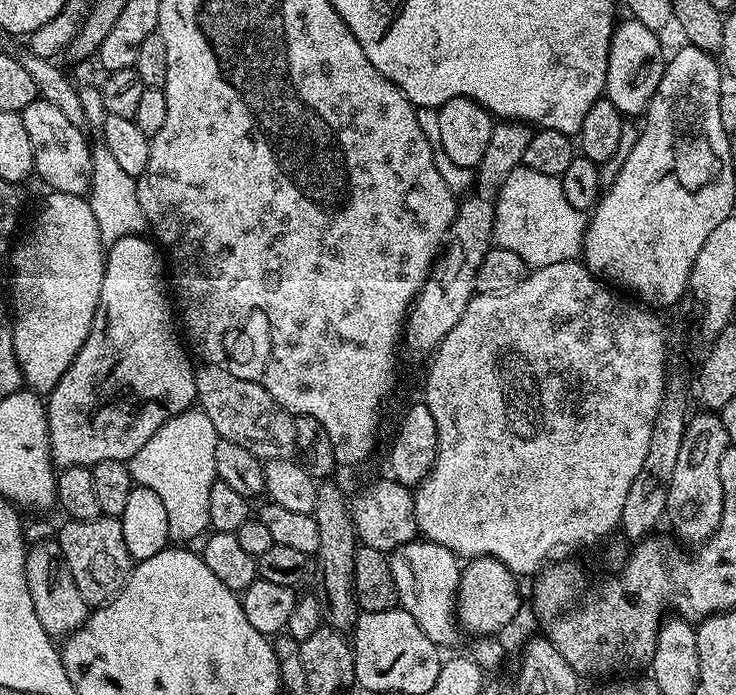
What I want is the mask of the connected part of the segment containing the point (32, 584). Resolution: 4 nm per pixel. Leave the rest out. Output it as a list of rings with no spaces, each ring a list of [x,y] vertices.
[[[52,538],[35,541],[24,553],[24,565],[30,602],[34,602],[34,614],[38,614],[42,630],[53,638],[67,638],[71,632],[77,632],[88,619],[90,606],[82,594],[78,594],[74,574],[70,574],[70,566],[66,566],[59,543]]]

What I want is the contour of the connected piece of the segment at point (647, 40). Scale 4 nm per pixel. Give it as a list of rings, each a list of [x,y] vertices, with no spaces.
[[[633,18],[621,19],[612,31],[604,91],[607,100],[618,106],[625,117],[639,117],[647,109],[654,90],[658,90],[658,82],[666,63],[666,51],[664,52],[658,37],[660,36],[656,30]]]

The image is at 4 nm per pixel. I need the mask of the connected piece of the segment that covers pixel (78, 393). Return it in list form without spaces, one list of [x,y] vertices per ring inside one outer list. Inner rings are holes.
[[[144,234],[118,238],[106,252],[102,294],[98,298],[90,334],[74,362],[70,362],[70,370],[62,374],[58,386],[46,396],[52,463],[57,469],[91,468],[107,460],[127,462],[146,446],[146,442],[150,442],[150,438],[154,438],[162,425],[170,422],[170,418],[196,404],[197,369],[192,368],[189,349],[182,336],[180,341],[179,335],[178,320],[166,283],[166,260],[161,249]]]

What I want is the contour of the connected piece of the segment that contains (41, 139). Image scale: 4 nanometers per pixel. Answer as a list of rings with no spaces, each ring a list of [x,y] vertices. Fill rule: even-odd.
[[[37,98],[20,113],[26,134],[30,134],[30,146],[34,146],[35,175],[41,176],[53,192],[87,197],[92,187],[92,149],[84,128],[74,126],[65,118],[58,106]]]

